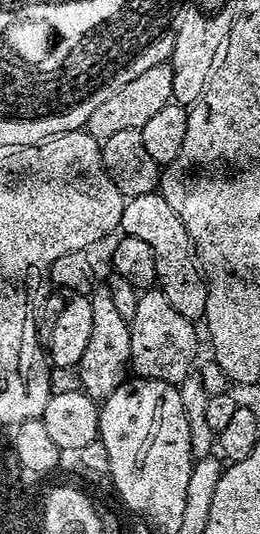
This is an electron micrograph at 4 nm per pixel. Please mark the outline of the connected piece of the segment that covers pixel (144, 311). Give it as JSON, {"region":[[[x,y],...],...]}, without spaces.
{"region":[[[161,290],[143,291],[136,302],[136,314],[128,323],[130,325],[130,368],[135,377],[159,380],[177,386],[182,383],[185,376],[191,375],[195,367],[194,359],[198,356],[198,332],[194,329],[197,328],[195,321],[184,318],[184,314],[179,314],[176,306],[168,302],[168,298]]]}

